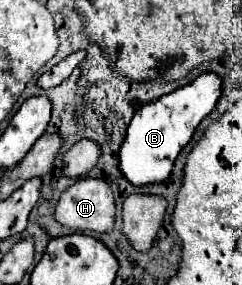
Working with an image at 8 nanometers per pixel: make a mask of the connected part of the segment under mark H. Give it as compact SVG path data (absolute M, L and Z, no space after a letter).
M97 178L87 180L77 180L61 194L55 206L55 220L81 232L109 232L115 222L113 192L107 182L97 182Z

